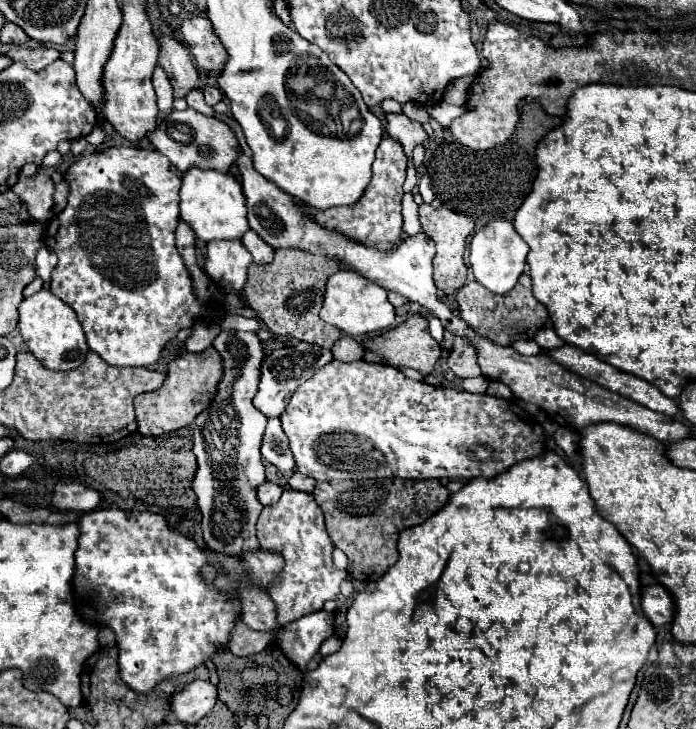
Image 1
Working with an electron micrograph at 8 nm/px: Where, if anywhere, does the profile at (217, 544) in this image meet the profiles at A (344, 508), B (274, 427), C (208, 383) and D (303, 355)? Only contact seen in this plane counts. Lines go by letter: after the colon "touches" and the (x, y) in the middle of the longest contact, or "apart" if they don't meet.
A: apart
B: touches (262, 439)
C: touches (216, 387)
D: touches (257, 389)

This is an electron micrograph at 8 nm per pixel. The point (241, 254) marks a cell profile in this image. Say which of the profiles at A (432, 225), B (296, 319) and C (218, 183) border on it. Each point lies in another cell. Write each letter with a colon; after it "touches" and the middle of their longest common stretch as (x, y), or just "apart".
A: apart
B: touches (246, 277)
C: touches (223, 239)

